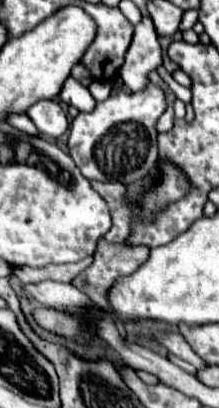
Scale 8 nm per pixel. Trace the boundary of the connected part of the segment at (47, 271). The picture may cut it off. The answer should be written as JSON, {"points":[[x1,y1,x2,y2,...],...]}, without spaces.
{"points":[[92,255,88,259,82,259,80,263,68,263,68,265,46,265,40,269,28,269,22,267,24,279,34,279,34,283,40,281,60,281,60,283,70,283,80,271,84,271,92,263]]}

